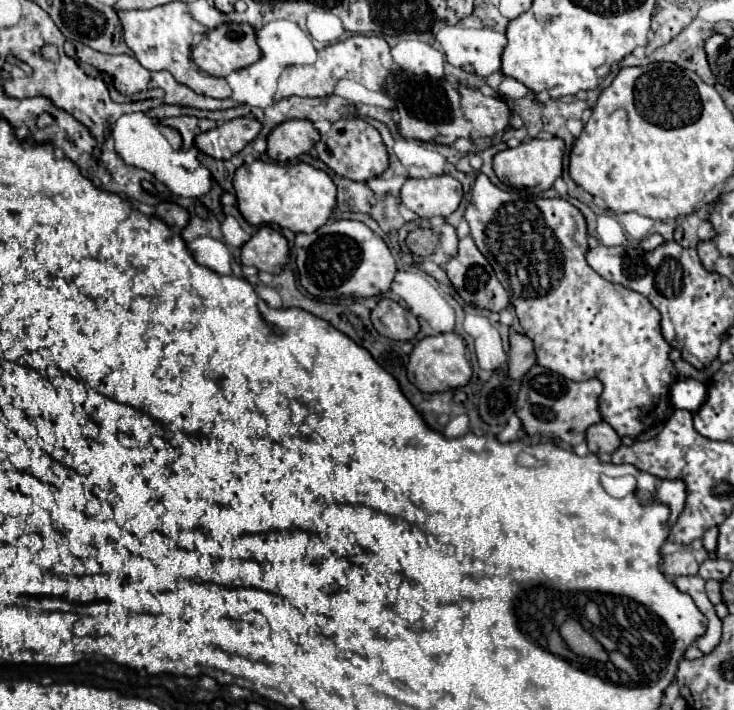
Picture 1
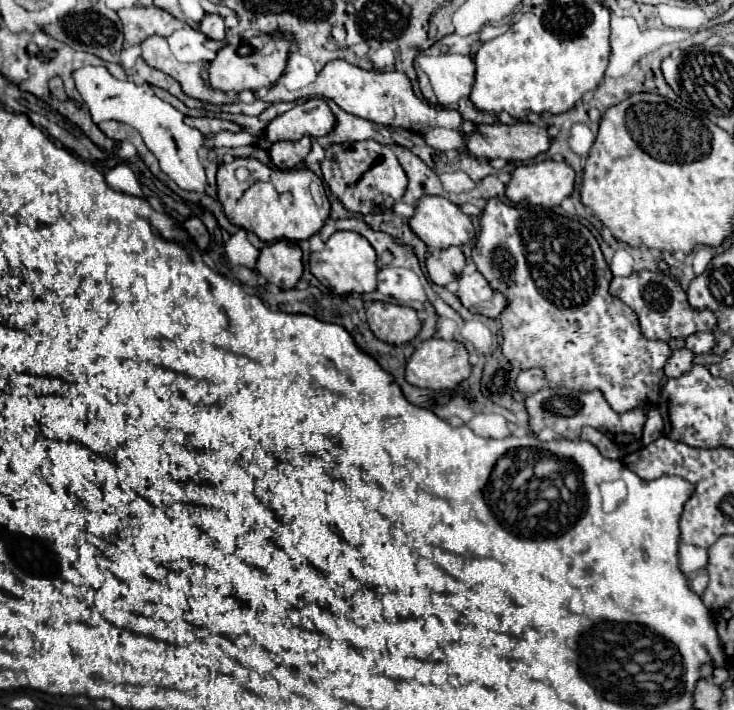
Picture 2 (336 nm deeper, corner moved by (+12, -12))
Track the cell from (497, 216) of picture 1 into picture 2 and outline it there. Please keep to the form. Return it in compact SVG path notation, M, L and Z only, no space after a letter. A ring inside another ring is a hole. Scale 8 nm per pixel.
M490 198L480 214L480 234L472 248L472 260L478 272L488 280L490 288L504 294L508 304L500 314L502 320L502 352L516 368L542 368L550 388L570 388L578 392L600 390L616 412L628 412L644 404L654 404L664 378L664 364L672 354L662 340L648 340L640 332L634 312L608 292L612 274L604 262L592 232L578 220L566 218L536 206L534 210L518 210L506 206L498 198Z

